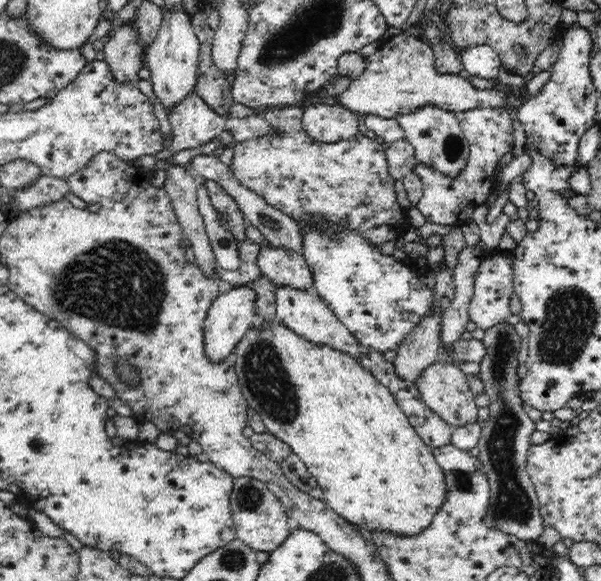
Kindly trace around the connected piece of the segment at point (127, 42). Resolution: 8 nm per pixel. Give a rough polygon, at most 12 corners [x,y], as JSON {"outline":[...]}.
{"outline":[[119,21],[105,39],[105,62],[118,83],[136,84],[144,46]]}

